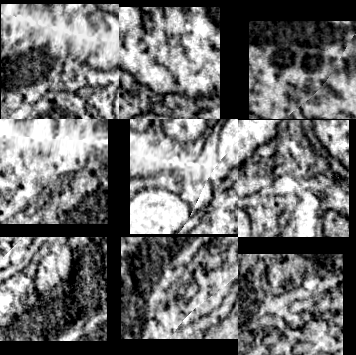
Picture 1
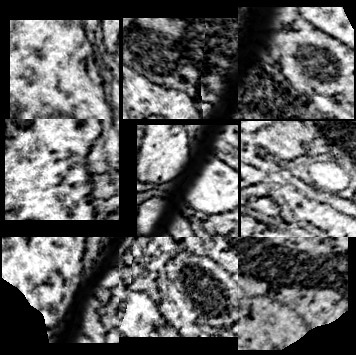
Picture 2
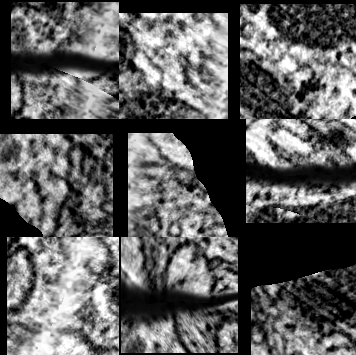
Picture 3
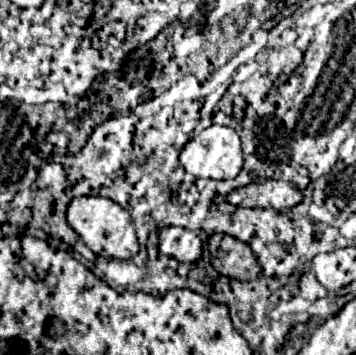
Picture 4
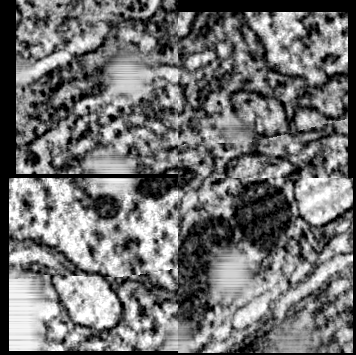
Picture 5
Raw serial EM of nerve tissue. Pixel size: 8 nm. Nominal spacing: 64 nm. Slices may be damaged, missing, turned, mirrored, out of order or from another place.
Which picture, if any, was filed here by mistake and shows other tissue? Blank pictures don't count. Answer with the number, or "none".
none

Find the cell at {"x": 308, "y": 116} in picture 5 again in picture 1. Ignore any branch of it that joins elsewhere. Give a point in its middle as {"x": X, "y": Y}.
{"x": 185, "y": 123}

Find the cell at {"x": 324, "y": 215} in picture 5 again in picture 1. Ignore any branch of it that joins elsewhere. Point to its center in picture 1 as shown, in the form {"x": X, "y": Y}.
{"x": 153, "y": 215}

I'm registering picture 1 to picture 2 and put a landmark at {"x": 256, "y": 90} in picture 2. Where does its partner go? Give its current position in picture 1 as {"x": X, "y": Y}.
{"x": 98, "y": 278}

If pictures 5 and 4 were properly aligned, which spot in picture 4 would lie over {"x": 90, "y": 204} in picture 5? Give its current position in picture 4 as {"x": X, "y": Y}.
{"x": 68, "y": 330}

